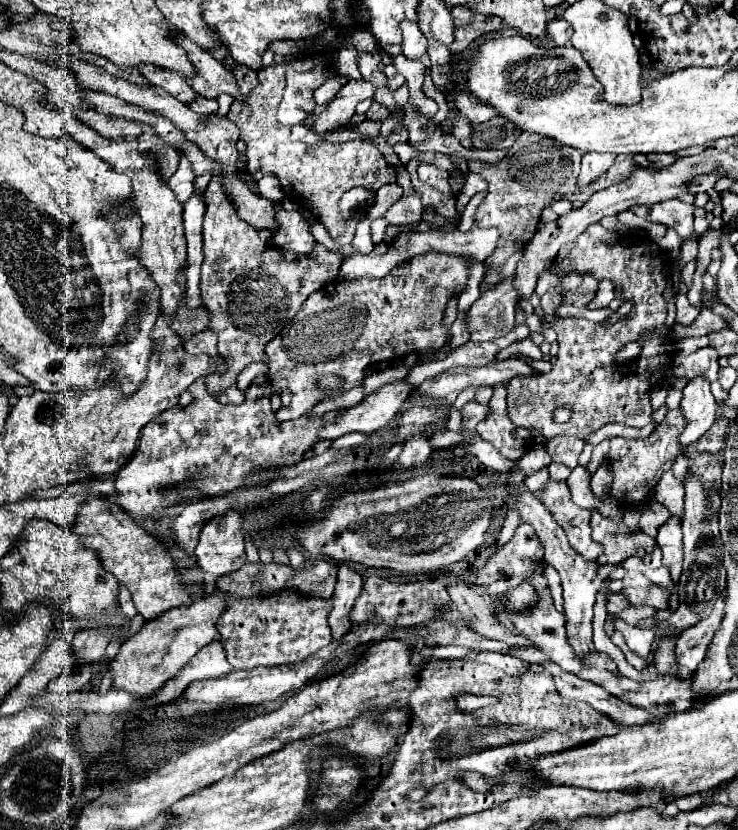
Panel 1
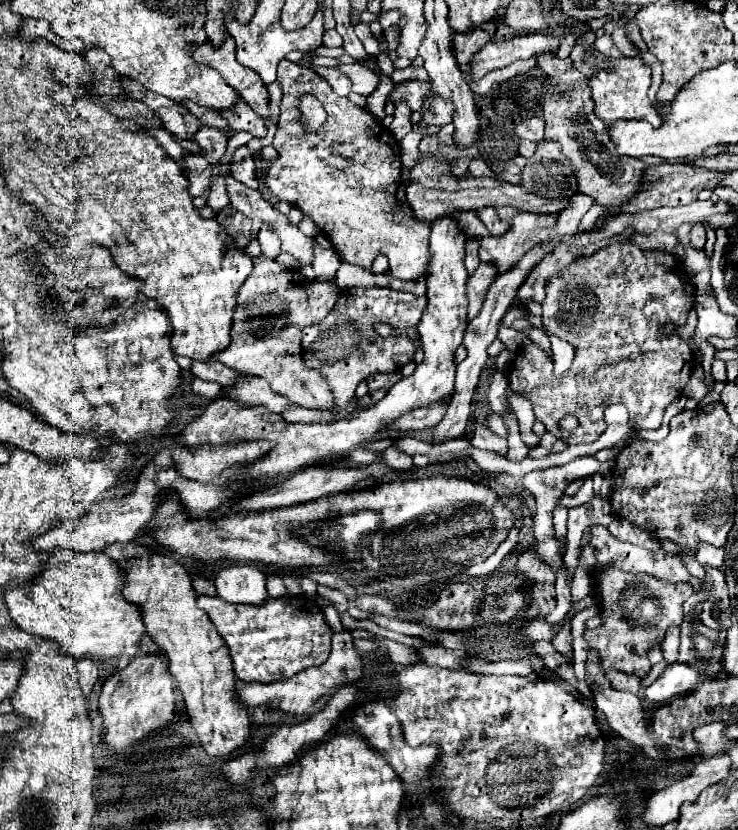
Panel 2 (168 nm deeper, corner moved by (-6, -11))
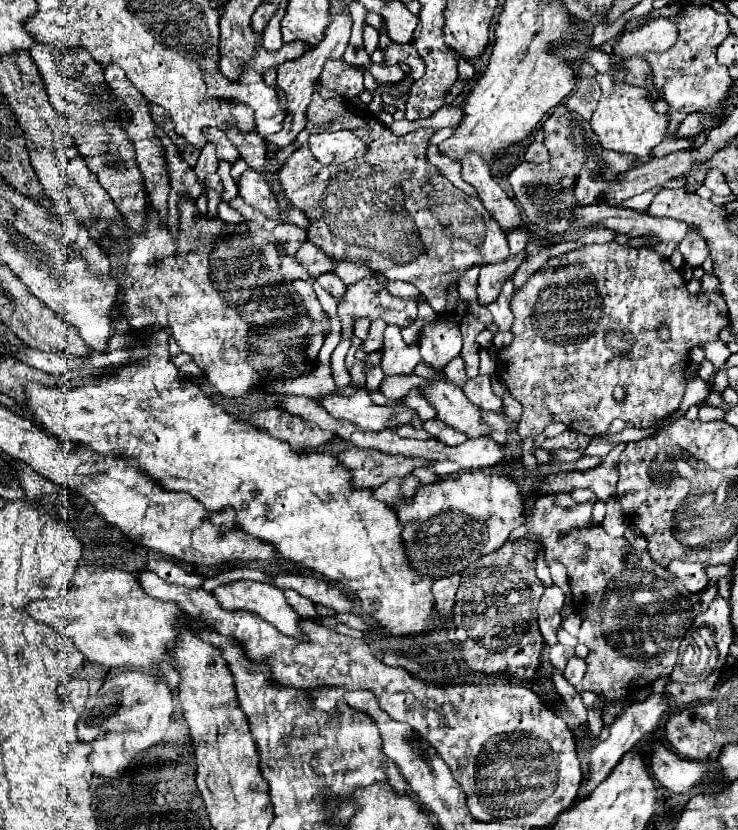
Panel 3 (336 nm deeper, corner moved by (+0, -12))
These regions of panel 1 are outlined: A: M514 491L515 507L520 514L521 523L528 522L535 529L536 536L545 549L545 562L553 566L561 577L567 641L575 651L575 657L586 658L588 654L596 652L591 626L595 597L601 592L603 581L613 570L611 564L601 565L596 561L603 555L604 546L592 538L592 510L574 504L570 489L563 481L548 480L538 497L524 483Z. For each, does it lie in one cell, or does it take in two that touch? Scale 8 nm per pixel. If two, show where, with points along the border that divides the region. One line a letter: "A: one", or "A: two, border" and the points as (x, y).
A: two, border (538, 497), (537, 499), (560, 526), (570, 545), (586, 559), (595, 561)

